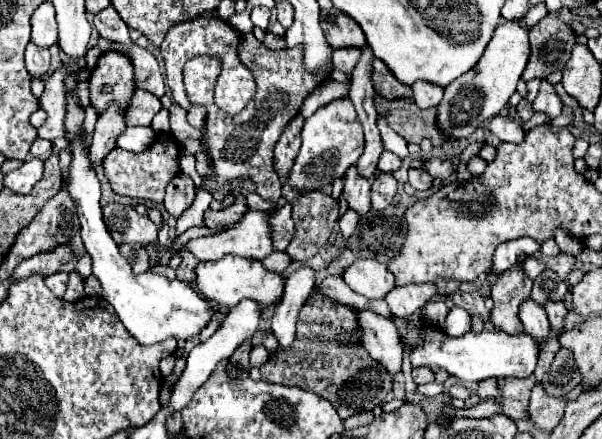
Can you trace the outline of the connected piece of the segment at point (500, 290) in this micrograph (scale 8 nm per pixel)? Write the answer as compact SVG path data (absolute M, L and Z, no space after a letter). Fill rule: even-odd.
M516 264L498 278L498 282L492 286L494 308L490 310L490 322L494 324L494 328L508 334L524 332L518 310L530 298L530 290L532 280L522 272L520 264Z

